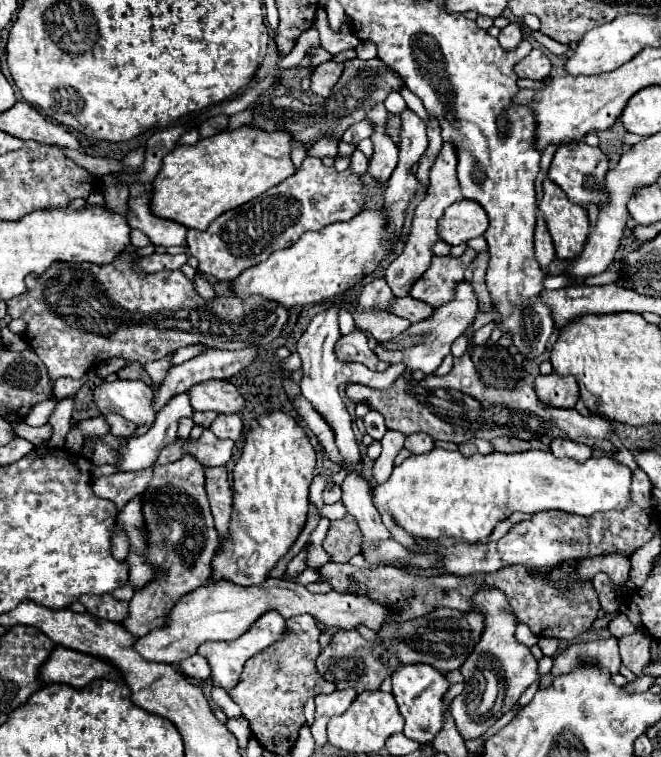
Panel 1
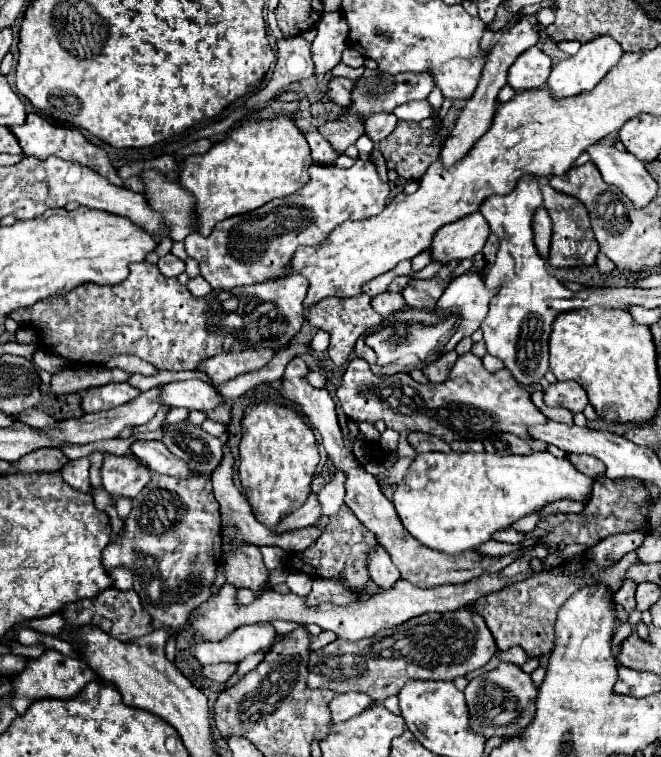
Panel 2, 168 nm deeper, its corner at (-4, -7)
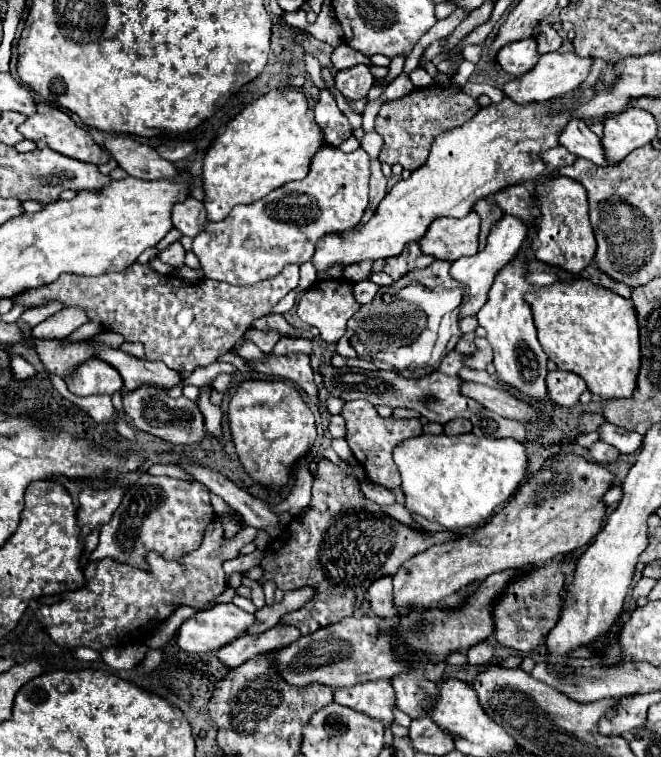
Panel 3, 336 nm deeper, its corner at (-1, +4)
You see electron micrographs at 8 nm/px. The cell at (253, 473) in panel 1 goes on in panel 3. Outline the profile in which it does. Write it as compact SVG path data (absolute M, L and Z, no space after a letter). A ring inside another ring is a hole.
M244 381L232 395L228 419L236 453L246 473L266 488L280 488L291 479L292 465L304 457L314 439L314 415L294 385L286 381Z

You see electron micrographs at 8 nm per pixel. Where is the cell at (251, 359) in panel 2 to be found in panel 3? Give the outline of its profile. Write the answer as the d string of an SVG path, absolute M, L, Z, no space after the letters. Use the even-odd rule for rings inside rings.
M252 329L246 333L246 339L248 341L254 341L264 353L270 353L274 349L274 345L282 339L280 331L276 329L264 329L264 331L258 331L258 329Z

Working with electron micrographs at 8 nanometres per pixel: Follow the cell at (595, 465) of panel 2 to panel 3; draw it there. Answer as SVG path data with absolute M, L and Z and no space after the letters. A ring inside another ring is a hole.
M596 441L596 443L588 449L588 455L590 455L590 459L594 459L594 461L598 461L598 463L602 463L602 465L614 463L614 461L620 457L620 453L616 453L616 449L612 449L612 445L608 445L608 443L604 443L604 441Z

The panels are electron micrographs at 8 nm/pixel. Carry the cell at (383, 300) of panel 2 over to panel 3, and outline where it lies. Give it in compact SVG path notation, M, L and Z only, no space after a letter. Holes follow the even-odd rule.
M364 279L360 283L354 283L354 289L352 291L354 291L356 301L360 301L360 305L366 305L366 303L370 303L374 299L374 295L376 295L378 289L380 287L374 285L370 279Z

